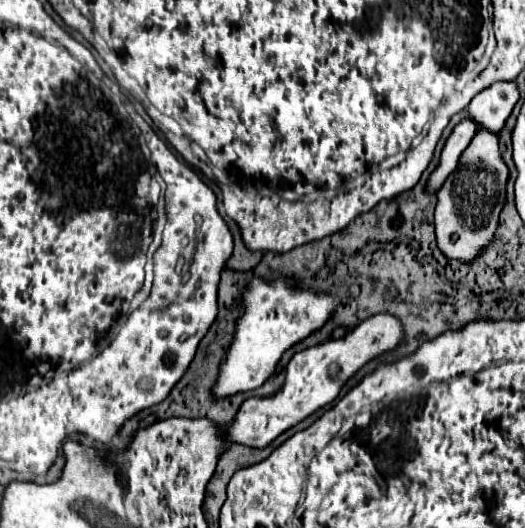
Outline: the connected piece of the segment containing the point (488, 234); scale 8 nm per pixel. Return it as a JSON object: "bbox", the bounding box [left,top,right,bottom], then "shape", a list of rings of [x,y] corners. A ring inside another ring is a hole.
{"bbox":[434,130,508,264],"shape":[[[480,130],[462,152],[458,168],[438,190],[438,204],[434,210],[436,242],[446,258],[472,264],[490,246],[498,228],[498,216],[506,204],[508,174],[508,166],[500,154],[498,134]]]}

